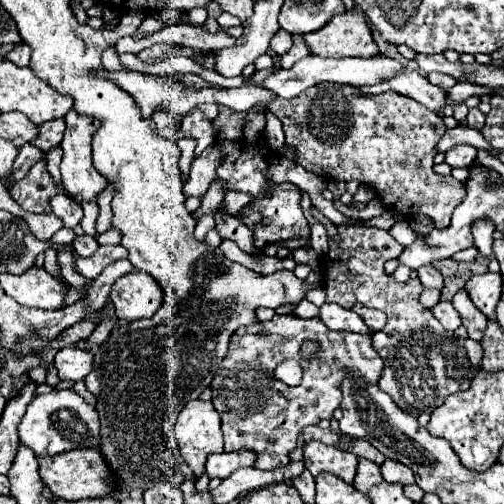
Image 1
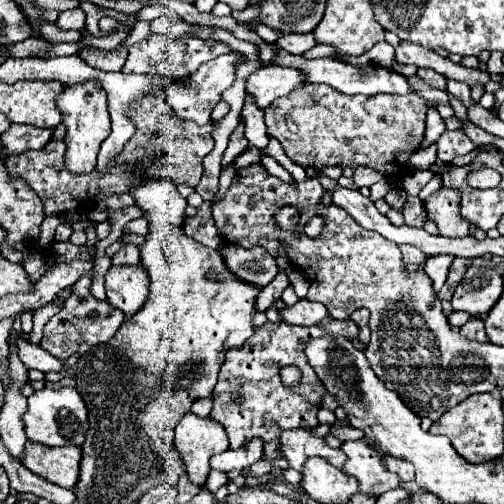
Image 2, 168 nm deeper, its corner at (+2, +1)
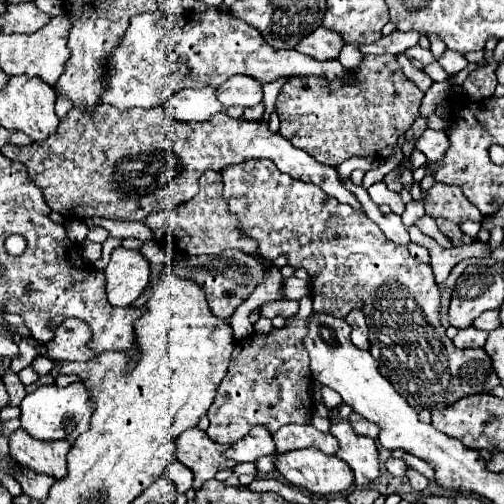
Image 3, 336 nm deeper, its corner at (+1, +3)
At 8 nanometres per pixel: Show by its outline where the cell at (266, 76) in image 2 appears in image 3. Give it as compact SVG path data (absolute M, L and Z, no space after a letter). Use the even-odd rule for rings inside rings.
M234 75L216 89L216 97L224 109L232 105L254 107L262 101L262 85L246 75Z

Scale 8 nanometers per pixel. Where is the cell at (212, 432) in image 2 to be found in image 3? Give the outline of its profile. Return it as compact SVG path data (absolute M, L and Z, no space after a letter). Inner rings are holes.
M192 427L178 437L178 461L184 463L194 473L192 489L200 489L208 479L212 479L222 469L234 469L236 461L226 461L222 453L228 445L218 445L210 441L210 437Z

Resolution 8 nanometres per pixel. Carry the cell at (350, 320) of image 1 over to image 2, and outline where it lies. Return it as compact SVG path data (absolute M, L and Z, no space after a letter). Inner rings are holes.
M301 299L295 305L285 307L281 311L281 315L283 315L283 321L285 323L303 325L303 327L319 325L325 319L333 319L323 303L315 303L315 301L309 301L309 299Z

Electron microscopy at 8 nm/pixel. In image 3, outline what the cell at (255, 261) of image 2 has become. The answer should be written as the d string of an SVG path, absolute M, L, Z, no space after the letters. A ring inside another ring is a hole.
M226 249L218 255L196 255L196 257L186 257L186 261L182 263L174 263L168 265L166 271L174 277L180 279L190 279L196 285L202 287L202 291L206 293L208 299L208 307L212 311L212 315L216 315L218 319L226 321L230 325L230 317L236 311L236 307L248 299L248 295L254 291L254 287L258 283L262 283L262 279L266 277L266 269L262 267L260 261L256 261L252 255L246 255L242 251L234 251L234 249Z

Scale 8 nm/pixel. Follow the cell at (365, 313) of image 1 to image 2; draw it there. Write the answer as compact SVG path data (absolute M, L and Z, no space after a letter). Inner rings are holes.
M355 309L353 315L351 315L353 323L355 323L355 325L359 327L359 331L361 331L361 341L367 341L367 343L369 343L369 335L371 335L371 329L369 329L369 317L371 317L369 309Z

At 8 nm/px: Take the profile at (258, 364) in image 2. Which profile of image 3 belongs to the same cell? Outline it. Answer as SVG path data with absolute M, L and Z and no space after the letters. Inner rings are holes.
M292 319L284 329L268 335L252 335L236 341L226 377L216 389L212 407L208 409L208 437L216 443L236 443L254 425L264 425L276 433L286 423L310 423L310 359L302 347L306 335L306 319Z

